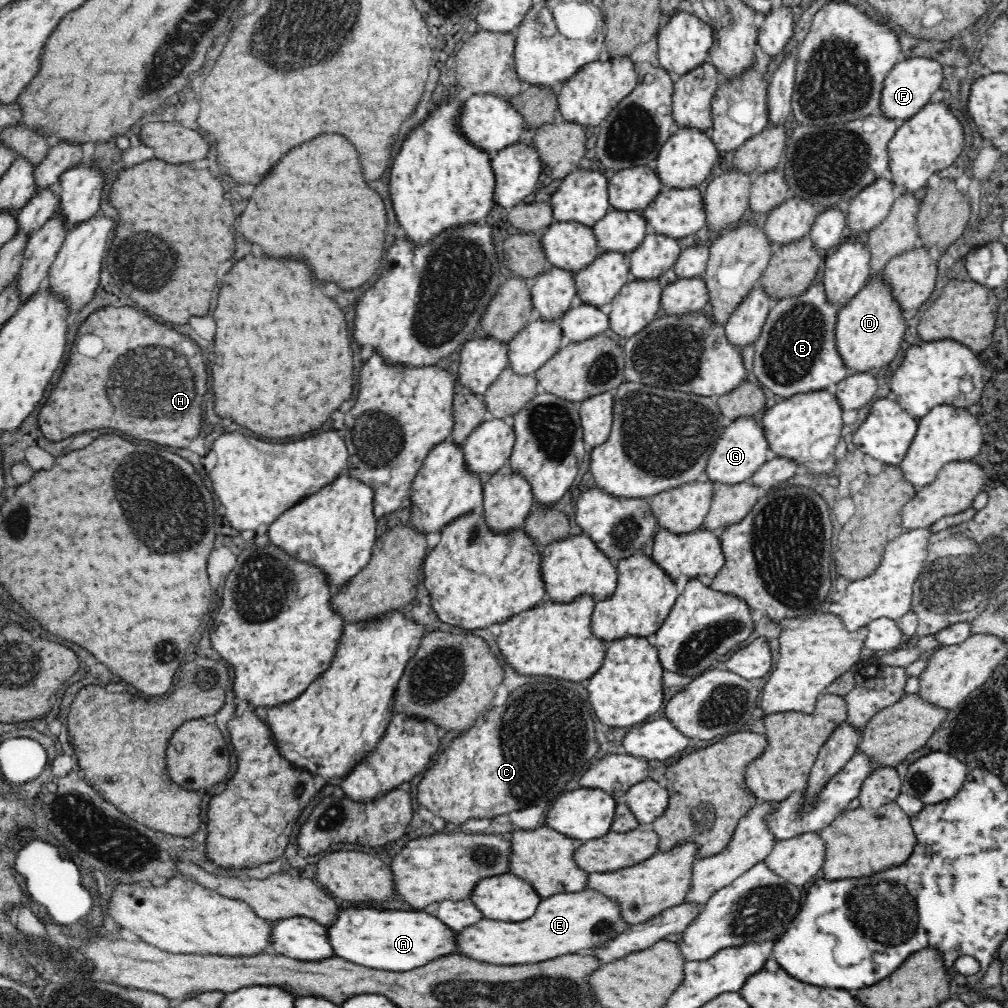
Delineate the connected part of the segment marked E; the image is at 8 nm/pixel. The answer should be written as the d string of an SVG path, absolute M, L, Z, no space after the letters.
M584 889L542 898L534 916L524 922L495 921L483 917L480 922L466 926L466 930L454 933L458 936L462 955L495 965L526 965L606 944L614 938L614 934L622 934L622 930L630 926L620 915L618 901L596 890Z

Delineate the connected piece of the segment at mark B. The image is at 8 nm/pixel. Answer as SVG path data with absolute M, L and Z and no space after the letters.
M811 285L794 298L782 298L770 310L754 345L752 378L786 400L794 394L833 389L852 374L837 351L835 326L840 306L830 304L823 285Z

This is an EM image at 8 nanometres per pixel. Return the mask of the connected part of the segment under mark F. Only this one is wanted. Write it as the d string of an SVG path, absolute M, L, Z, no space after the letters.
M928 58L902 59L886 76L881 92L881 104L878 114L886 119L906 122L930 102L932 94L940 89L943 82L943 69L936 60Z

